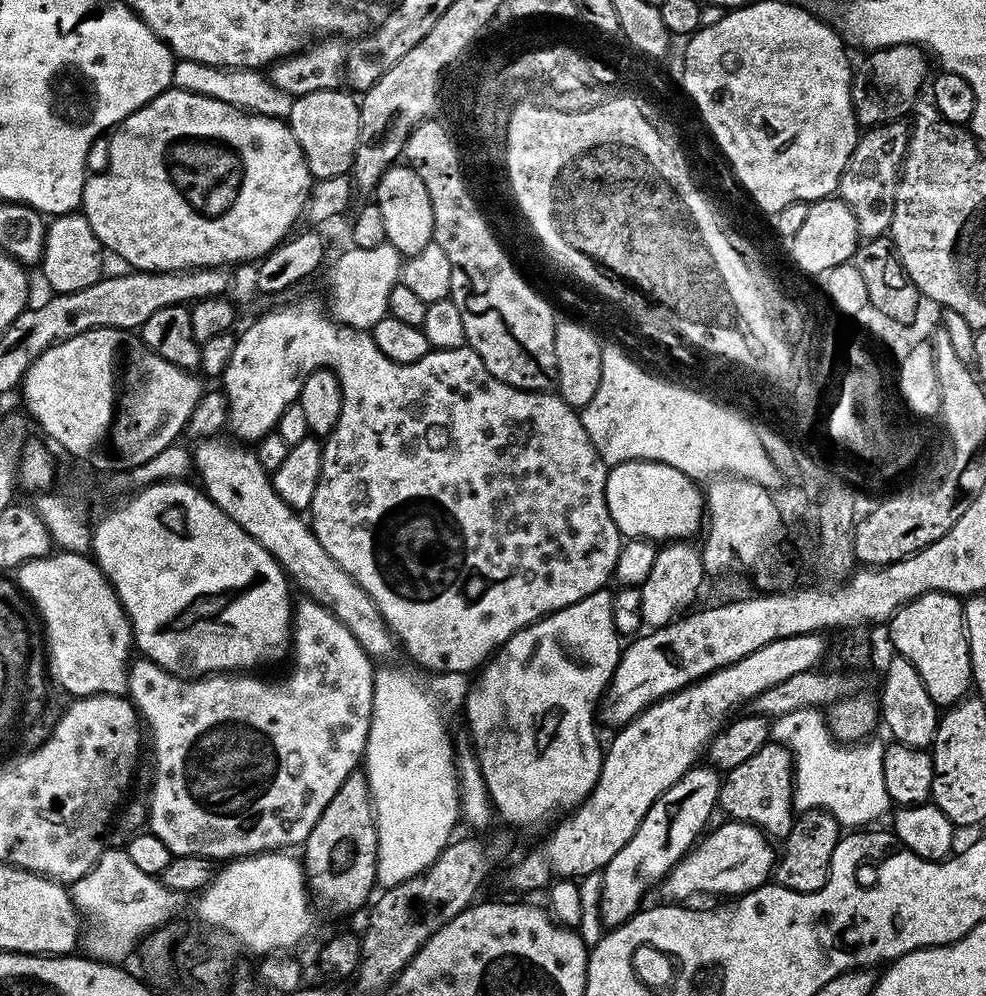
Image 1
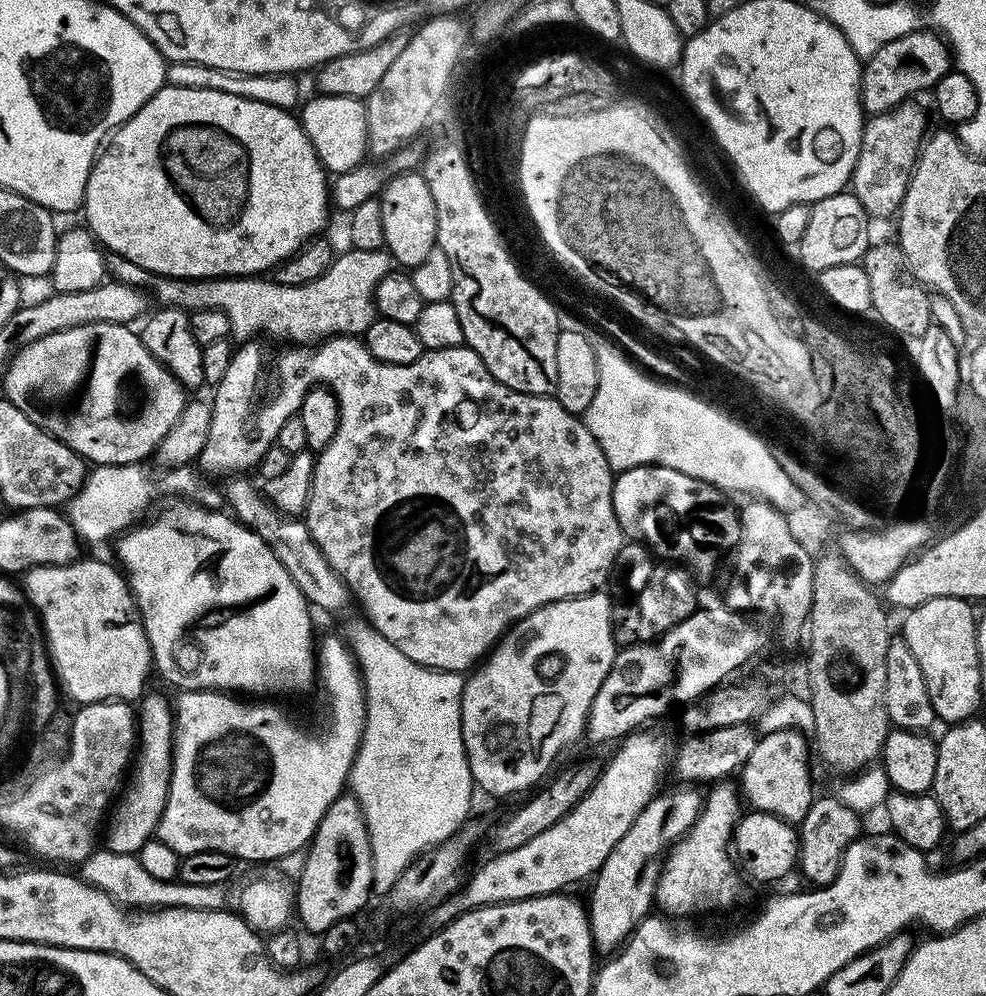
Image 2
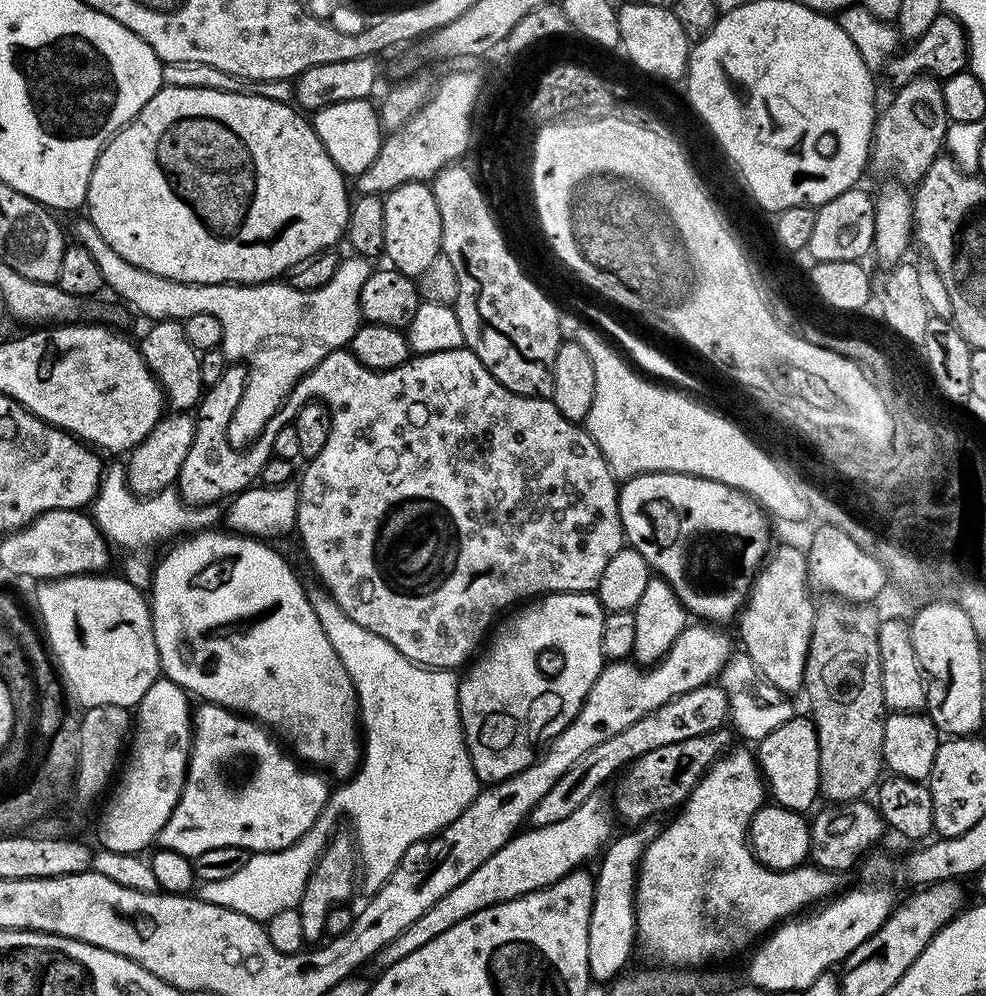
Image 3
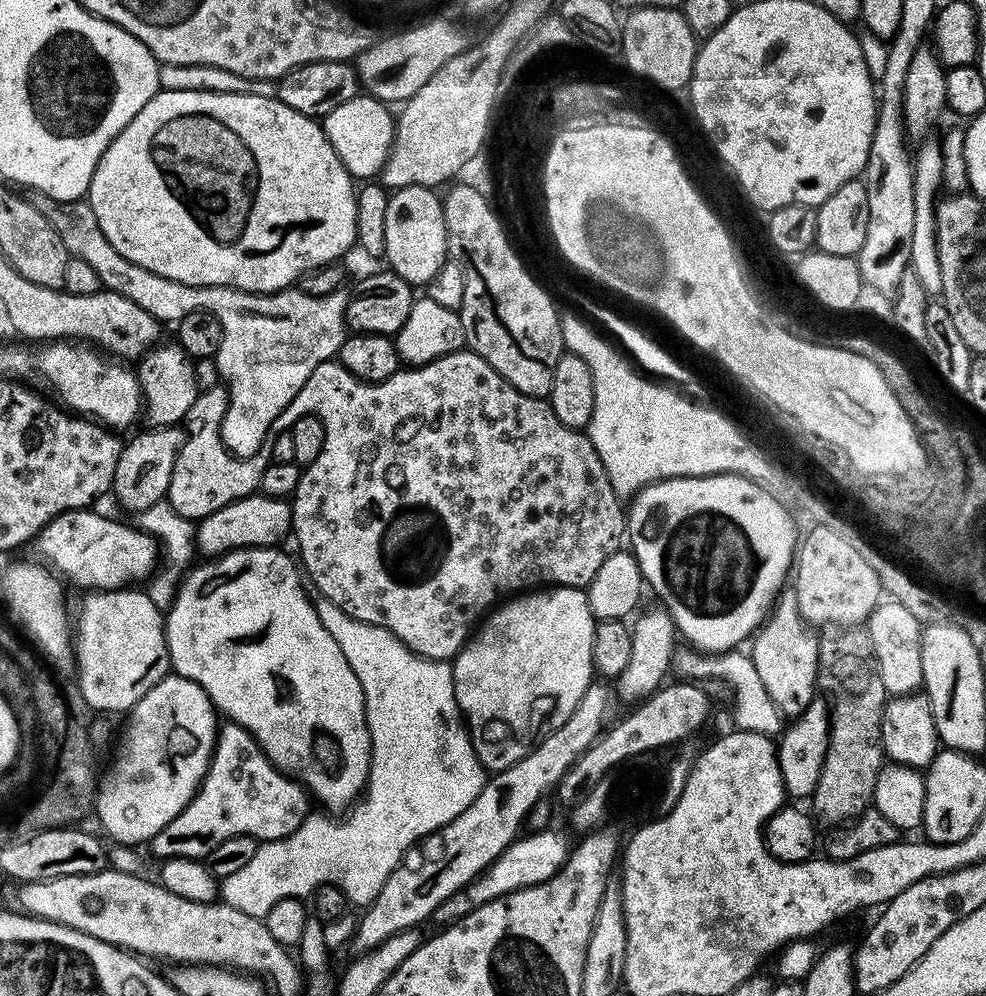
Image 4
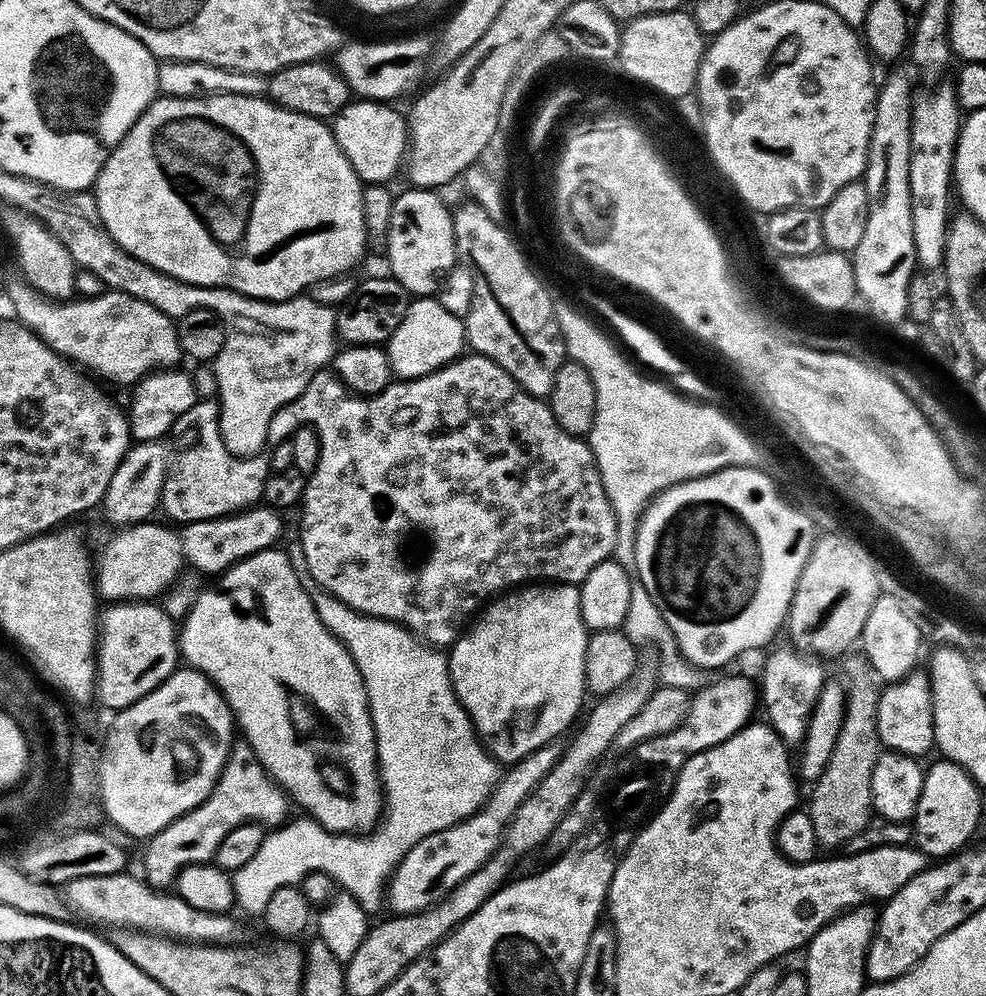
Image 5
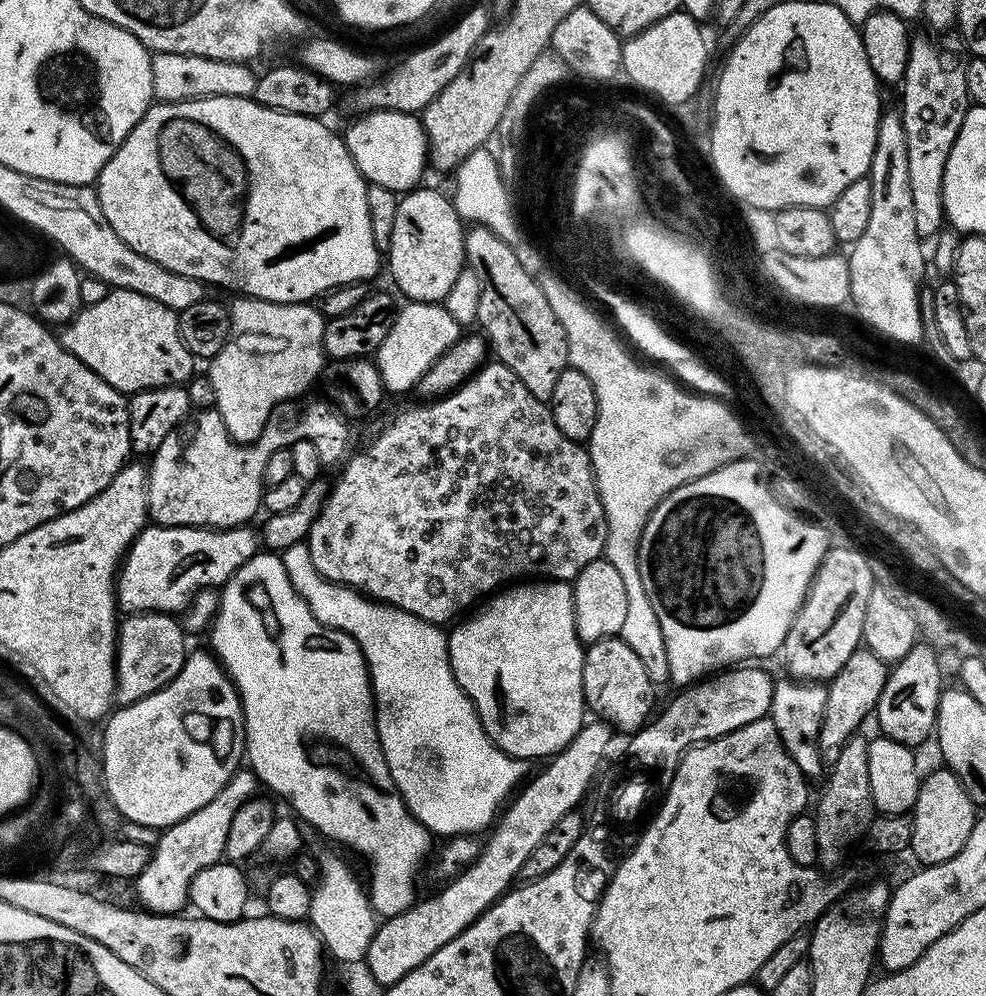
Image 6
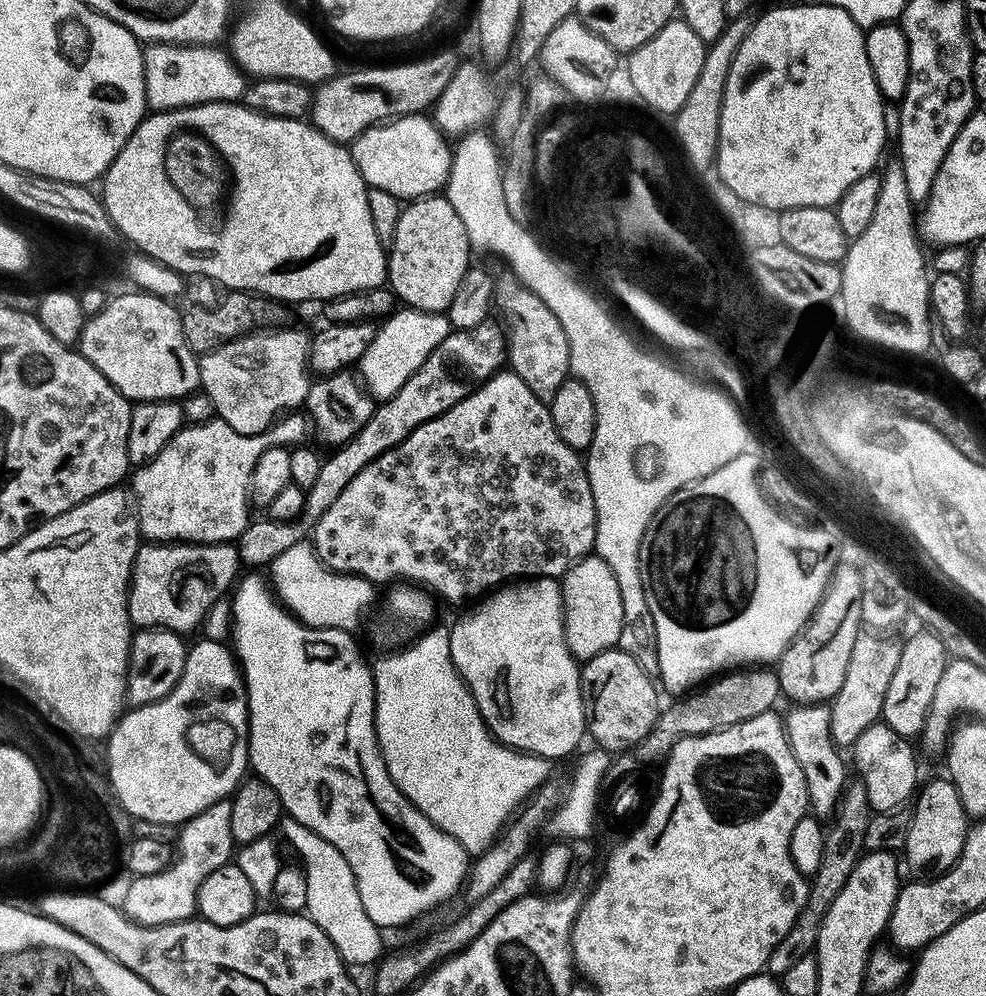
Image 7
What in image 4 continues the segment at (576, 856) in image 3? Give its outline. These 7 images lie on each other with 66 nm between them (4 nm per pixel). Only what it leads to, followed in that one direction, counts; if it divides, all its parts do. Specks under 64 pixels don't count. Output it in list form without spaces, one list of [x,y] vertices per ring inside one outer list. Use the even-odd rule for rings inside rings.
[[[549,826],[543,830],[529,831],[527,833],[529,836],[521,835],[468,887],[463,888],[461,892],[455,892],[450,898],[446,898],[446,902],[442,902],[442,906],[438,906],[434,910],[434,914],[430,917],[431,923],[440,924],[436,926],[455,924],[457,920],[486,902],[494,902],[506,894],[514,894],[518,890],[538,886],[542,882],[554,878],[554,874],[568,860],[570,851],[570,843],[568,844],[567,838],[562,833],[555,832],[554,828]]]

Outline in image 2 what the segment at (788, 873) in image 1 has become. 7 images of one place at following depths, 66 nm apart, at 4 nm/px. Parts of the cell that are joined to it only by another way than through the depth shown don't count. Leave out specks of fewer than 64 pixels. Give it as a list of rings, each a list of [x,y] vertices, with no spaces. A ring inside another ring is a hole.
[[[817,795],[813,799],[812,804],[806,810],[806,818],[802,818],[802,822],[798,825],[800,837],[798,872],[801,872],[812,883],[809,885],[832,884],[834,878],[840,876],[840,859],[844,857],[848,847],[855,844],[856,839],[862,834],[860,820],[862,820],[861,813],[843,804],[839,795]]]

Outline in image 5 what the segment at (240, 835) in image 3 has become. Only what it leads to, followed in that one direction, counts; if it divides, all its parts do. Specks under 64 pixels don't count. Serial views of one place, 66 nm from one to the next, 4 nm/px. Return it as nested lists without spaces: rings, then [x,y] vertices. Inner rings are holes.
[[[246,742],[233,743],[211,794],[197,808],[182,814],[146,840],[143,845],[143,879],[157,890],[171,889],[175,885],[176,876],[186,866],[203,864],[215,857],[219,843],[226,838],[228,831],[253,822],[265,826],[283,825],[290,816],[288,808],[290,809],[290,801],[284,789],[266,774],[266,770],[252,753],[251,746]]]

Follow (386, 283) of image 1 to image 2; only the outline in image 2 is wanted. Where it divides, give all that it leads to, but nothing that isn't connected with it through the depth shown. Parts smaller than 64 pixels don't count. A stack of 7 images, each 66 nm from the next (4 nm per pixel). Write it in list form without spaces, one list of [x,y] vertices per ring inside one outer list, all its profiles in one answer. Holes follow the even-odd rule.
[[[352,248],[347,251],[333,259],[326,274],[305,284],[278,284],[272,278],[177,280],[171,276],[156,276],[144,267],[135,266],[134,262],[114,254],[107,257],[106,268],[117,283],[143,287],[150,292],[152,288],[151,295],[154,300],[156,295],[157,305],[185,310],[222,309],[230,320],[231,335],[237,341],[248,342],[256,338],[259,332],[265,332],[280,340],[293,340],[296,346],[312,346],[330,336],[359,337],[378,315],[376,287],[390,271],[390,257],[384,250]]]

